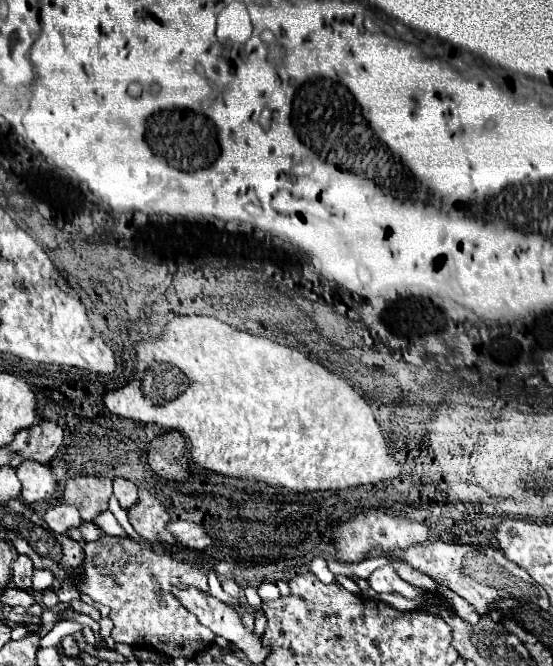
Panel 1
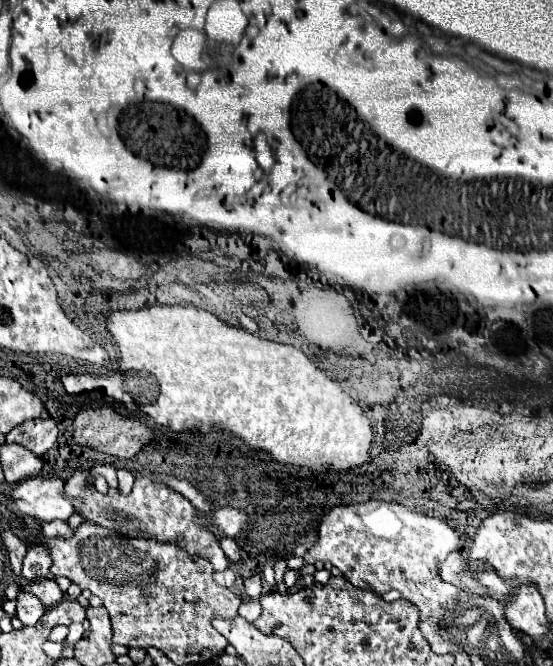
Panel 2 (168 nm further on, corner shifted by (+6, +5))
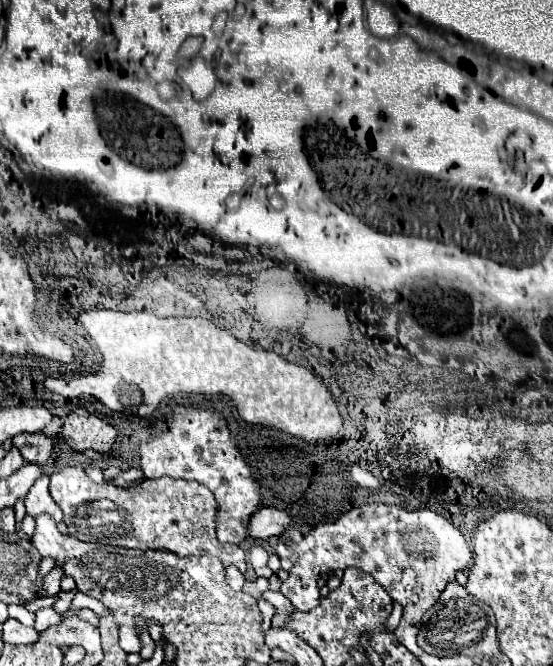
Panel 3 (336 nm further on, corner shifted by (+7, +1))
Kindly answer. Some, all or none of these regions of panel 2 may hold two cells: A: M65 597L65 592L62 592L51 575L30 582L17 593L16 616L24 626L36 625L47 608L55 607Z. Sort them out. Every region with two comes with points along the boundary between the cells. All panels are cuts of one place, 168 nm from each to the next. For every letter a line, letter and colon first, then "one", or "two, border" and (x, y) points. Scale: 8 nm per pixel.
A: two, border (20, 590), (33, 594), (46, 608)

